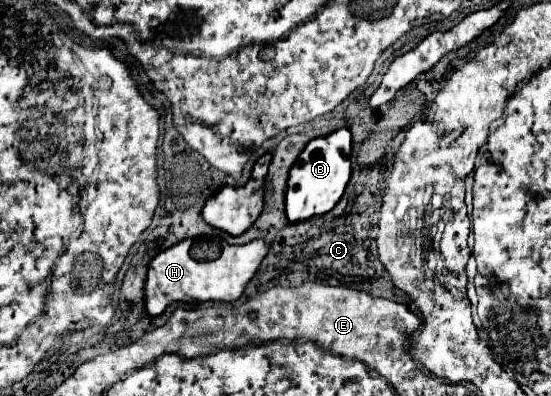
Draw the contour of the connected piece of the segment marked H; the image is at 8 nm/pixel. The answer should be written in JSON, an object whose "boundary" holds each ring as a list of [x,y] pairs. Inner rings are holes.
{"boundary":[[[183,239],[179,241],[177,245],[161,251],[151,263],[149,263],[149,273],[147,273],[147,283],[145,283],[145,309],[149,315],[161,315],[165,311],[165,307],[169,303],[175,303],[175,301],[183,301],[183,303],[189,303],[189,305],[197,305],[197,303],[205,303],[205,301],[227,301],[227,303],[233,303],[237,301],[247,283],[251,281],[251,277],[257,273],[263,257],[269,253],[269,243],[263,241],[263,239],[255,239],[251,243],[245,243],[245,245],[229,245],[225,243],[221,247],[221,255],[213,261],[195,261],[189,251],[191,251],[191,245],[193,245],[193,239]]]}

